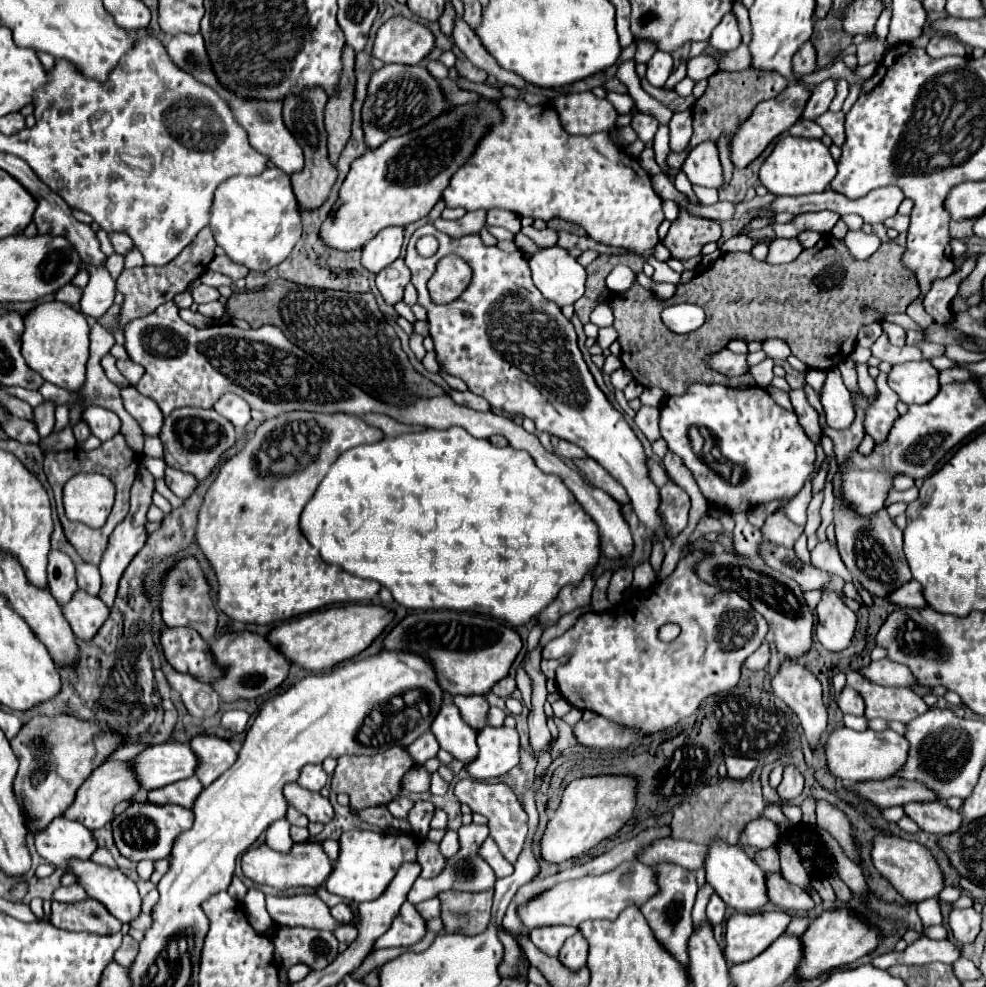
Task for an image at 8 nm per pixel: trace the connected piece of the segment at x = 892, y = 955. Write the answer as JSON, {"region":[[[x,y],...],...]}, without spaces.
{"region":[[[927,936],[917,938],[913,944],[909,944],[903,952],[889,952],[883,956],[877,956],[873,960],[873,966],[877,968],[891,968],[895,964],[931,964],[931,962],[943,962],[943,964],[955,964],[961,958],[961,950],[951,940],[931,940]]]}

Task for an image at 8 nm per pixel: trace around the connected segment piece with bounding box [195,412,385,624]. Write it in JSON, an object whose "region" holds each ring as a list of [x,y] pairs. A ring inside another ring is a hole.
{"region":[[[289,412],[289,414],[283,414],[281,418],[263,422],[255,430],[253,438],[249,438],[245,448],[221,466],[217,480],[209,486],[205,494],[203,506],[199,510],[199,522],[197,522],[197,534],[195,534],[203,554],[209,558],[209,562],[217,570],[217,580],[219,580],[217,604],[221,612],[225,612],[229,618],[239,622],[271,624],[277,620],[289,620],[293,616],[299,616],[329,604],[371,602],[379,594],[381,590],[379,582],[357,578],[337,566],[329,566],[321,558],[321,552],[313,544],[309,544],[307,538],[301,534],[299,516],[303,506],[311,500],[313,492],[317,490],[319,482],[325,478],[325,472],[329,468],[325,460],[317,460],[321,452],[341,454],[361,444],[375,444],[383,436],[385,434],[379,428],[367,426],[359,416],[353,416],[353,414]],[[261,452],[267,452],[277,460],[277,468],[275,468],[277,474],[263,476],[259,472],[257,466],[259,466]]]}

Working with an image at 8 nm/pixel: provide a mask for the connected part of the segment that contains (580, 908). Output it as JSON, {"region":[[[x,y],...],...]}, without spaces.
{"region":[[[633,860],[629,864],[621,864],[615,870],[599,876],[583,876],[577,880],[557,882],[551,888],[527,900],[525,904],[519,904],[517,914],[529,930],[539,926],[555,926],[555,924],[579,926],[585,920],[597,920],[597,918],[615,920],[629,904],[641,906],[649,896],[653,896],[653,892],[657,892],[657,886],[655,886],[651,866]]]}

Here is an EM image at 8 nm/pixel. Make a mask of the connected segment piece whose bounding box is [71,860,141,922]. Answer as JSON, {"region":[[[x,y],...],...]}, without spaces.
{"region":[[[91,860],[89,864],[73,864],[71,872],[79,876],[79,884],[83,884],[87,894],[109,908],[117,920],[131,922],[141,914],[137,886],[123,872],[99,866]]]}

